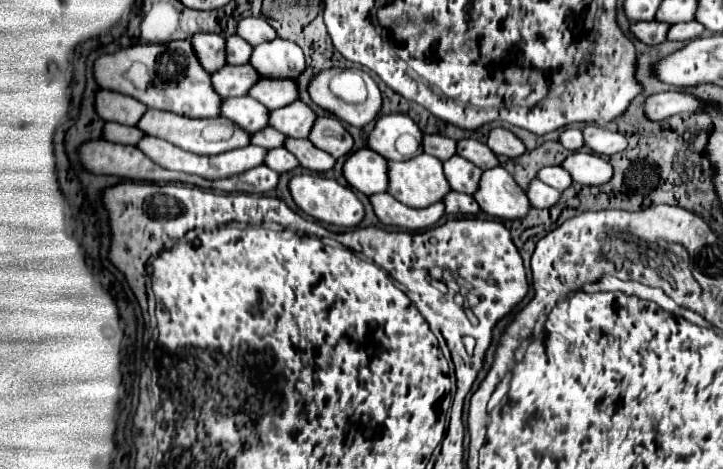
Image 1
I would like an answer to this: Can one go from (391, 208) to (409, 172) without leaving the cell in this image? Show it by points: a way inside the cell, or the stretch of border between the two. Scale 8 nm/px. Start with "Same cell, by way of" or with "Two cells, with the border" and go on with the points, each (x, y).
Two cells, with the border (388, 192), (397, 201), (413, 209), (425, 209), (425, 207), (442, 202)

